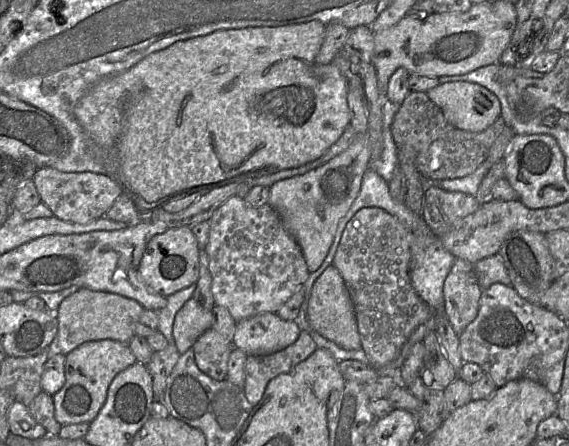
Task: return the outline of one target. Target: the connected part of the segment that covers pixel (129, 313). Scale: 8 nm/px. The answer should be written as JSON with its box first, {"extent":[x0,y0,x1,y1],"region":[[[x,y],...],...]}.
{"extent":[47,288,145,356],"region":[[[78,288],[73,294],[66,297],[61,302],[57,312],[54,312],[58,321],[58,331],[52,346],[47,349],[52,349],[53,352],[61,353],[66,356],[78,346],[91,341],[111,339],[128,344],[135,335],[135,324],[144,310],[145,308],[134,299],[105,291]]]}

